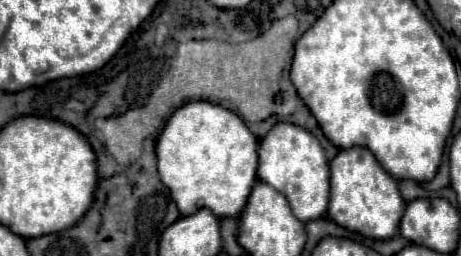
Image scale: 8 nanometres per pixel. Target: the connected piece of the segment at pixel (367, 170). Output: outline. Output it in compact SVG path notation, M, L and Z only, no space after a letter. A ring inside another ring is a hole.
M364 146L342 148L330 162L330 204L328 216L346 230L360 232L366 238L388 240L398 232L404 212L404 200L394 176L382 170L374 154Z

